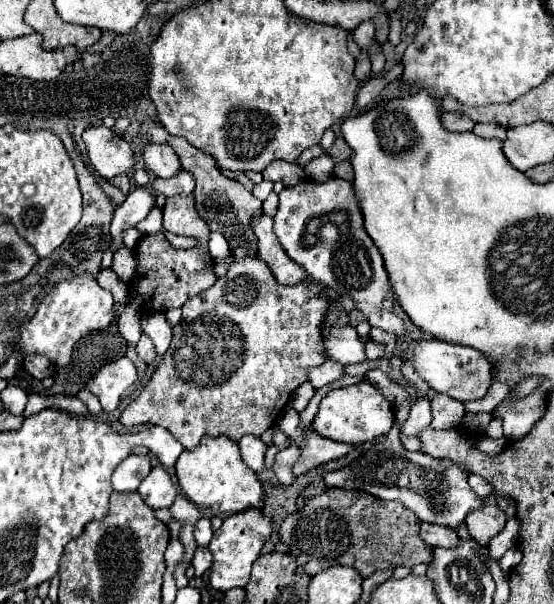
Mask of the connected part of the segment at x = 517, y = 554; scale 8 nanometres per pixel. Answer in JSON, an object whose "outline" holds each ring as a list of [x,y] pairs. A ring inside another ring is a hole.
{"outline":[[[511,547],[511,549],[499,559],[499,565],[501,565],[501,569],[507,573],[507,571],[511,571],[515,565],[519,565],[519,561],[521,561],[521,551],[519,551],[517,547]]]}

